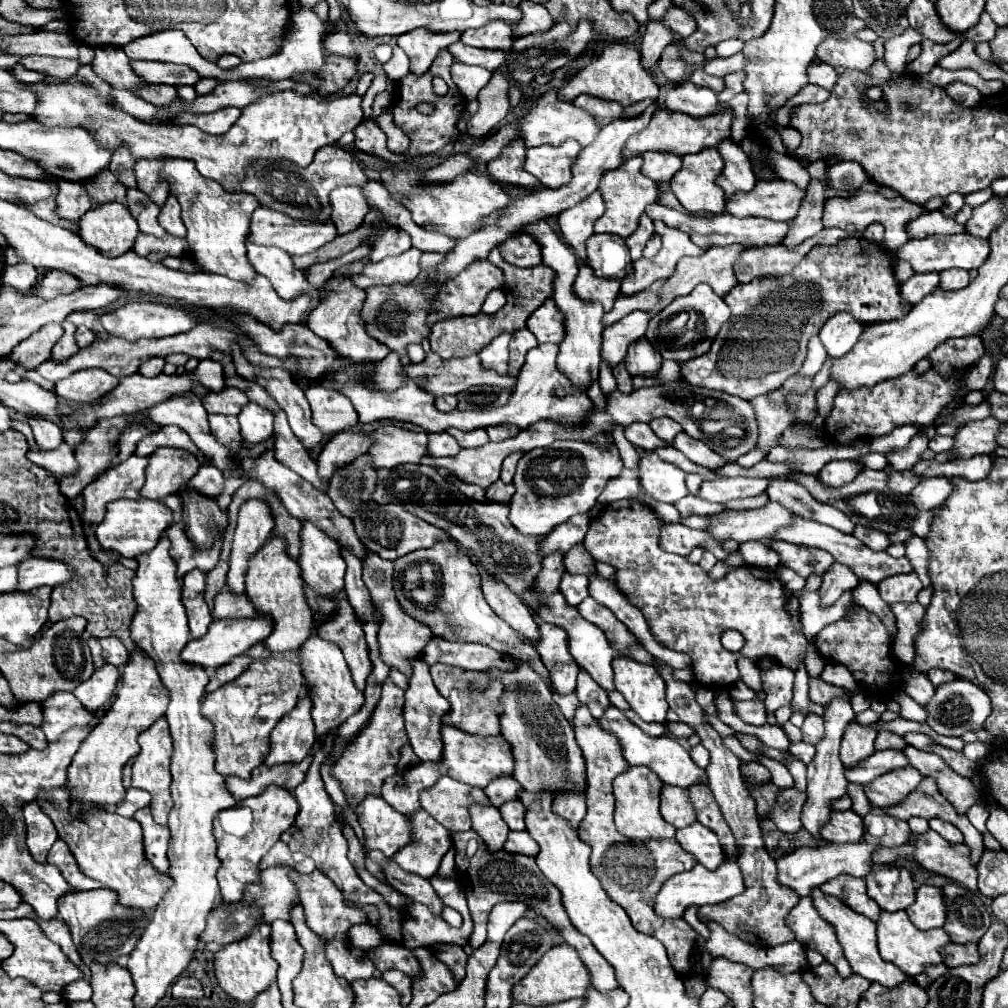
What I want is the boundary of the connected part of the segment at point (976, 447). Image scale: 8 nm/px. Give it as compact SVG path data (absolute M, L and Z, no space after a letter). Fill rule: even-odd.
M988 417L984 421L970 421L954 435L954 453L956 459L970 459L976 453L994 453L996 451L996 429L1000 421Z

